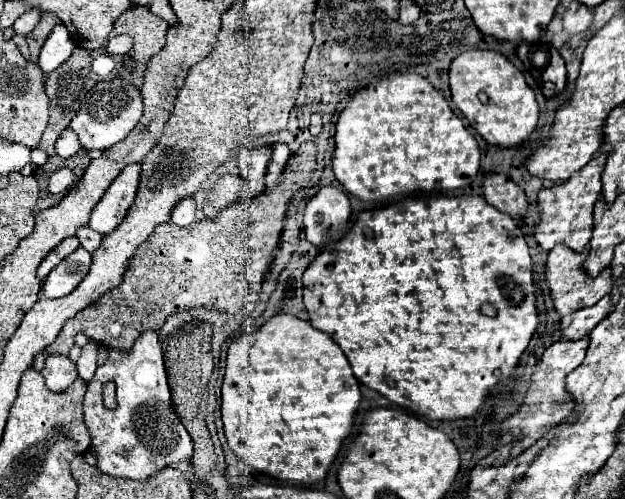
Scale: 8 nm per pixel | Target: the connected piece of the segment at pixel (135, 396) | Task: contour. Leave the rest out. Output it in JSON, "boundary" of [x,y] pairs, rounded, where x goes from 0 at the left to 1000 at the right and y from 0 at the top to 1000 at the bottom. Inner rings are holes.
{"boundary":[[[230,665],[208,705],[176,701],[173,725],[157,733],[150,758],[141,766],[134,846],[157,918],[154,934],[163,950],[227,966],[269,934],[307,922],[307,878],[278,826],[259,693],[250,665]],[[176,762],[186,770],[189,814],[182,822],[173,822],[163,806],[163,774]]]}

